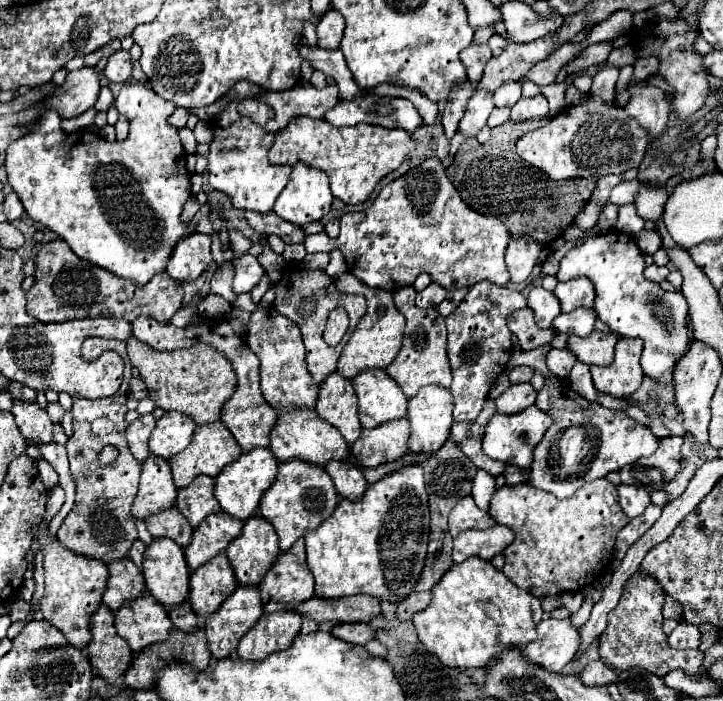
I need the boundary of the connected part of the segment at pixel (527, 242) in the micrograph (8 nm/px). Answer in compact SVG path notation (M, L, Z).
M521 236L521 238L513 238L507 246L507 254L505 254L505 264L509 268L511 274L511 282L521 284L529 278L537 256L541 252L541 244L535 242L531 236Z

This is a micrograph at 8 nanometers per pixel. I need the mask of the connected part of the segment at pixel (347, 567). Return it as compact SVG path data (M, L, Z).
M409 464L397 472L385 474L375 484L369 484L359 500L341 498L333 514L325 518L321 526L317 526L315 530L307 530L307 564L315 576L315 594L321 598L341 598L363 592L389 602L403 600L407 594L411 594L413 584L421 574L427 554L427 534L429 506L423 468L419 464Z

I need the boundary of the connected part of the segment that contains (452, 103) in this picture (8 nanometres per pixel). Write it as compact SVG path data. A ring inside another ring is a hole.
M465 82L463 86L457 86L455 92L451 94L451 98L447 100L447 106L441 114L441 122L443 122L443 128L445 128L445 136L451 140L457 132L457 126L459 126L459 120L465 112L465 104L467 100L471 98L473 94L473 86L469 82Z

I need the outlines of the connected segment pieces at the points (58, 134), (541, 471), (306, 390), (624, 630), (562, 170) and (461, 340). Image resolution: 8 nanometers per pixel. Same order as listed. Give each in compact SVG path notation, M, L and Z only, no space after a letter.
M125 84L115 106L129 118L129 136L123 142L105 142L99 132L89 128L67 134L59 126L59 114L47 110L31 132L7 148L5 172L7 182L21 198L25 212L35 222L41 222L63 238L79 258L137 284L145 284L157 272L165 270L173 246L183 236L191 234L191 230L187 230L187 222L179 220L183 204L191 194L191 178L183 164L179 132L167 122L177 108L173 102L159 98L151 88L141 84Z
M547 380L535 404L553 416L553 426L533 452L527 482L557 498L573 496L583 484L603 478L611 470L621 470L641 456L651 456L659 446L659 438L647 426L631 420L621 410L609 410L597 402L585 400L563 380Z
M257 306L251 312L251 320L247 324L247 346L261 360L261 390L265 400L273 408L297 408L297 406L315 406L319 384L311 378L305 364L305 346L301 342L301 332L295 322L283 318L273 306Z
M643 570L635 572L625 584L619 604L609 612L609 622L605 632L599 636L601 660L619 670L639 666L659 678L665 678L665 674L677 668L681 668L687 674L699 674L703 660L701 650L675 650L667 644L667 636L661 630L663 604L665 604L665 590L659 586L659 582Z
M589 96L579 106L569 106L549 120L547 126L527 132L517 142L517 154L543 170L553 180L589 178L617 174L637 168L645 156L647 134L621 108L609 106L597 96Z
M477 282L457 306L457 310L447 316L447 356L453 372L449 390L455 400L455 420L467 422L479 416L491 384L505 370L511 356L513 340L507 328L507 316L513 310L525 306L527 298L519 290L507 286L491 286L491 282Z

